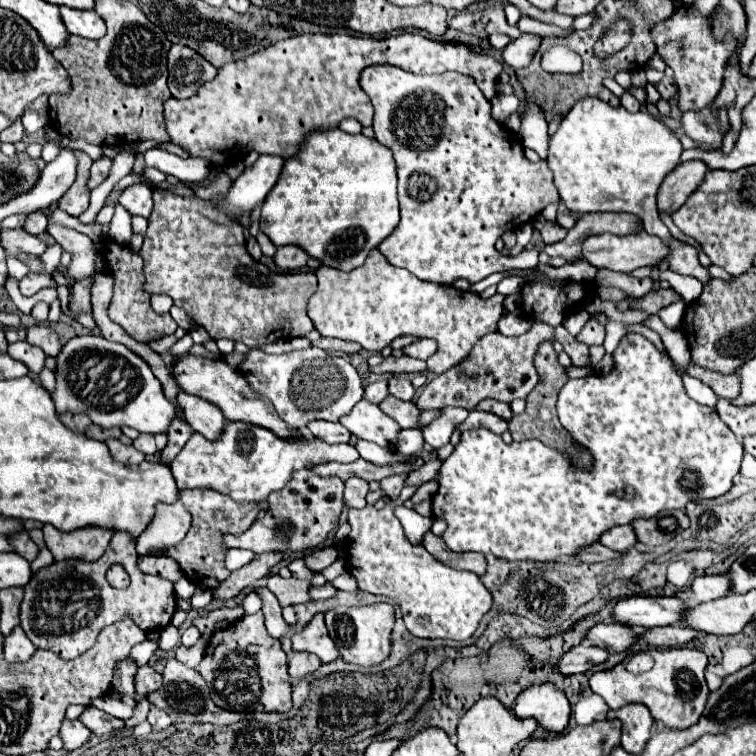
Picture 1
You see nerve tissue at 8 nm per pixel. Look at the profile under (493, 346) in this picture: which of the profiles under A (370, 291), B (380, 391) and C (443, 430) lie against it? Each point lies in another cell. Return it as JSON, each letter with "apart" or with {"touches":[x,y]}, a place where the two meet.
{"A":{"touches":[467,354]},"B":"apart","C":{"touches":[455,406]}}

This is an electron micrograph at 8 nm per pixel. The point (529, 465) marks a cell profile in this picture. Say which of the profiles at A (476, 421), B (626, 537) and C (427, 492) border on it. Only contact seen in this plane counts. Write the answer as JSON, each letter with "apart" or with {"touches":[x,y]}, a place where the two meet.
{"A":{"touches":[482,427]},"B":{"touches":[613,527]},"C":{"touches":[436,491]}}

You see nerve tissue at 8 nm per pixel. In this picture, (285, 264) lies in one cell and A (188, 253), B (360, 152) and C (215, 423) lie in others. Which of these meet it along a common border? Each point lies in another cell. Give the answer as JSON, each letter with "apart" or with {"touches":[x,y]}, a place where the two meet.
{"A":{"touches":[289,272]},"B":{"touches":[296,245]},"C":"apart"}

